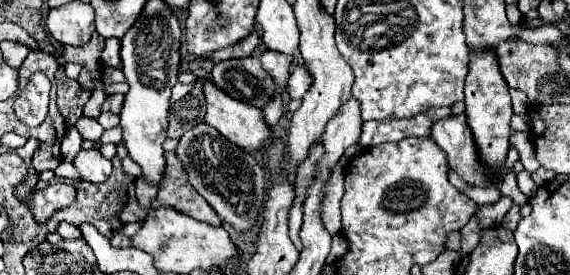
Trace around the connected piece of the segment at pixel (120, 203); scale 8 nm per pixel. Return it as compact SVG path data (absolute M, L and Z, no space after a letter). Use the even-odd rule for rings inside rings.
M113 157L113 175L105 181L105 183L85 183L85 181L77 181L77 201L73 205L73 217L67 217L67 223L71 225L79 225L79 223L91 223L99 229L99 233L103 233L105 237L111 237L111 233L131 221L143 219L147 215L147 209L139 209L137 207L137 199L135 199L135 179L125 175L121 169L121 159ZM89 193L89 203L85 203ZM87 205L87 207L85 207Z

